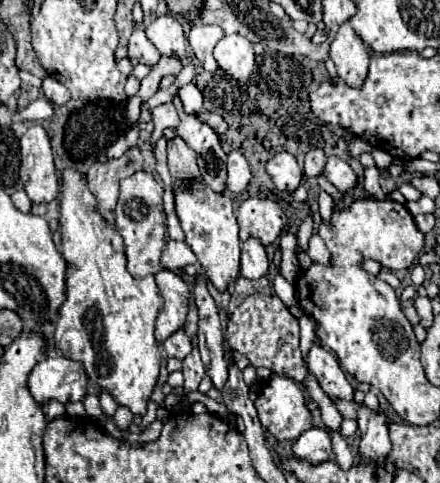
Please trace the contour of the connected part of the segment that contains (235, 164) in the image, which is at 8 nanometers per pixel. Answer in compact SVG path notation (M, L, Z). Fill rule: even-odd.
M232 150L228 154L228 182L226 182L226 188L230 192L240 194L248 186L250 178L252 178L252 174L250 174L246 158L238 150Z

